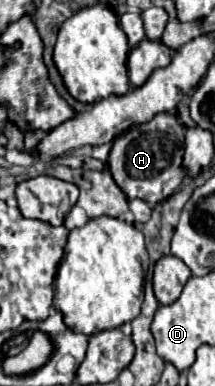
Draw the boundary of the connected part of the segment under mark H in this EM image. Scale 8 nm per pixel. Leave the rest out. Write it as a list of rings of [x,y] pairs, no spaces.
[[[158,113],[152,121],[134,125],[114,139],[108,169],[128,199],[138,197],[154,207],[178,191],[182,179],[186,177],[186,167],[182,163],[184,131],[186,127],[174,115]]]

